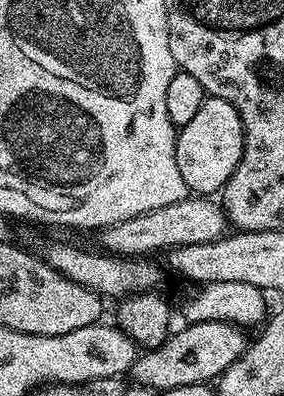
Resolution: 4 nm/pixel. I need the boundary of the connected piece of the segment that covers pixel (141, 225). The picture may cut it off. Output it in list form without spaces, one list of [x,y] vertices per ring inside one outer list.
[[[187,197],[176,201],[176,205],[164,205],[160,209],[128,217],[128,221],[103,227],[100,235],[103,245],[106,246],[103,248],[115,256],[150,257],[153,256],[153,251],[165,253],[174,247],[215,243],[227,234],[227,231],[228,220],[221,202],[210,197]]]

